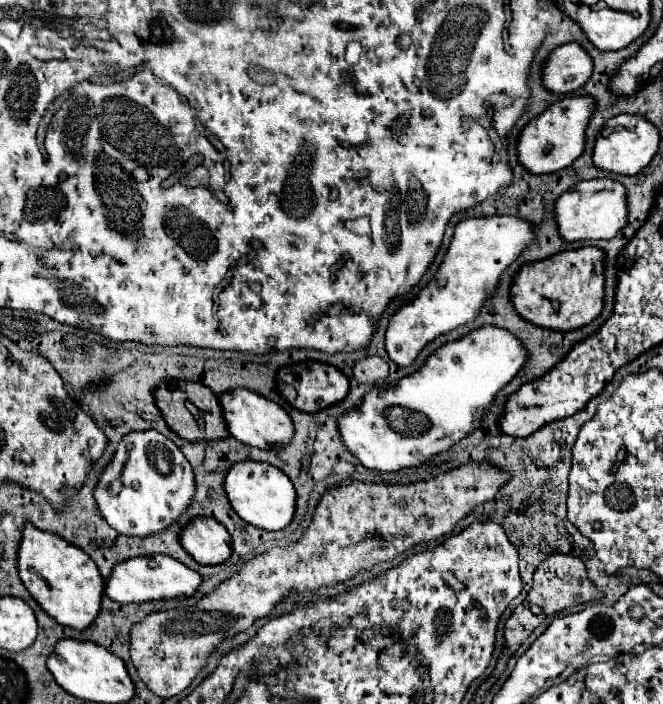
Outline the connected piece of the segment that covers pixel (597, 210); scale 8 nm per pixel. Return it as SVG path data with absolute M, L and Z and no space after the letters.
M591 179L577 183L555 203L559 233L567 241L613 239L627 225L627 187L613 179Z

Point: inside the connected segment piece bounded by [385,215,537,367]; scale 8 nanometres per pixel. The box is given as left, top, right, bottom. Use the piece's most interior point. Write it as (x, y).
(482, 248)

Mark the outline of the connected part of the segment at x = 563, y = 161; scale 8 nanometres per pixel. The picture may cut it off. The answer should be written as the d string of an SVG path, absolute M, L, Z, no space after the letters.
M569 95L553 103L545 113L533 119L519 137L519 161L531 173L555 173L563 167L569 167L585 151L585 129L589 119L597 111L597 101L591 95Z

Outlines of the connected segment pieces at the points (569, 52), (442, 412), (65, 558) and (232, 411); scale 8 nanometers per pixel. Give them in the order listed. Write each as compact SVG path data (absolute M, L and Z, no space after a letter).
M579 43L557 47L543 69L543 83L555 93L571 93L581 89L593 75L593 59Z
M485 325L471 331L463 339L439 347L413 375L387 389L369 391L355 411L339 417L343 443L367 469L417 467L477 431L485 409L527 361L525 343L507 329Z
M27 523L19 545L19 577L33 599L59 623L85 631L101 611L105 581L95 561L79 547L59 539L53 533L39 531Z
M235 389L231 393L223 393L219 397L219 401L223 407L223 415L225 415L229 433L235 439L239 439L241 443L257 447L257 449L285 447L291 443L291 439L295 435L295 427L293 427L289 413L281 405L277 405L277 403L273 403L273 401L265 399L263 395L253 393L249 389Z

